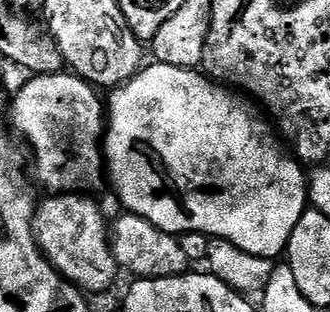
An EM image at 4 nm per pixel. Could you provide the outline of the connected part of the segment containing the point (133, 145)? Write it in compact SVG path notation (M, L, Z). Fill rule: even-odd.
M152 63L152 66L150 65L141 68L140 72L124 85L111 90L109 97L112 98L107 98L106 101L106 132L102 148L106 162L106 173L110 178L110 185L112 181L117 195L124 201L144 201L143 216L147 217L150 223L160 226L162 231L173 235L181 233L204 233L209 239L231 241L234 247L238 247L255 257L276 259L279 253L281 256L287 250L291 232L294 231L294 227L297 226L299 219L302 218L304 211L310 205L306 173L300 170L302 168L301 162L285 148L281 138L274 132L273 126L263 116L260 118L247 105L249 102L239 92L213 81L211 77L194 69L170 67L169 65L159 63Z

